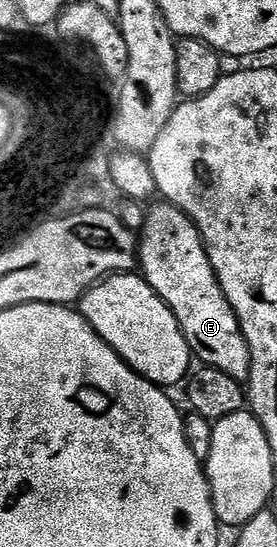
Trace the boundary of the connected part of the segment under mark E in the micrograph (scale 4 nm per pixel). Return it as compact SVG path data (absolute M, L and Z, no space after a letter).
M160 201L145 217L144 228L139 228L138 231L138 267L154 293L158 293L158 297L162 297L162 301L166 301L166 305L174 313L193 356L205 367L230 373L230 377L241 381L247 380L252 365L250 345L246 343L242 325L218 281L214 265L210 265L210 257L204 248L204 238L200 236L199 229L192 224L192 219L185 211L173 207L167 201Z

